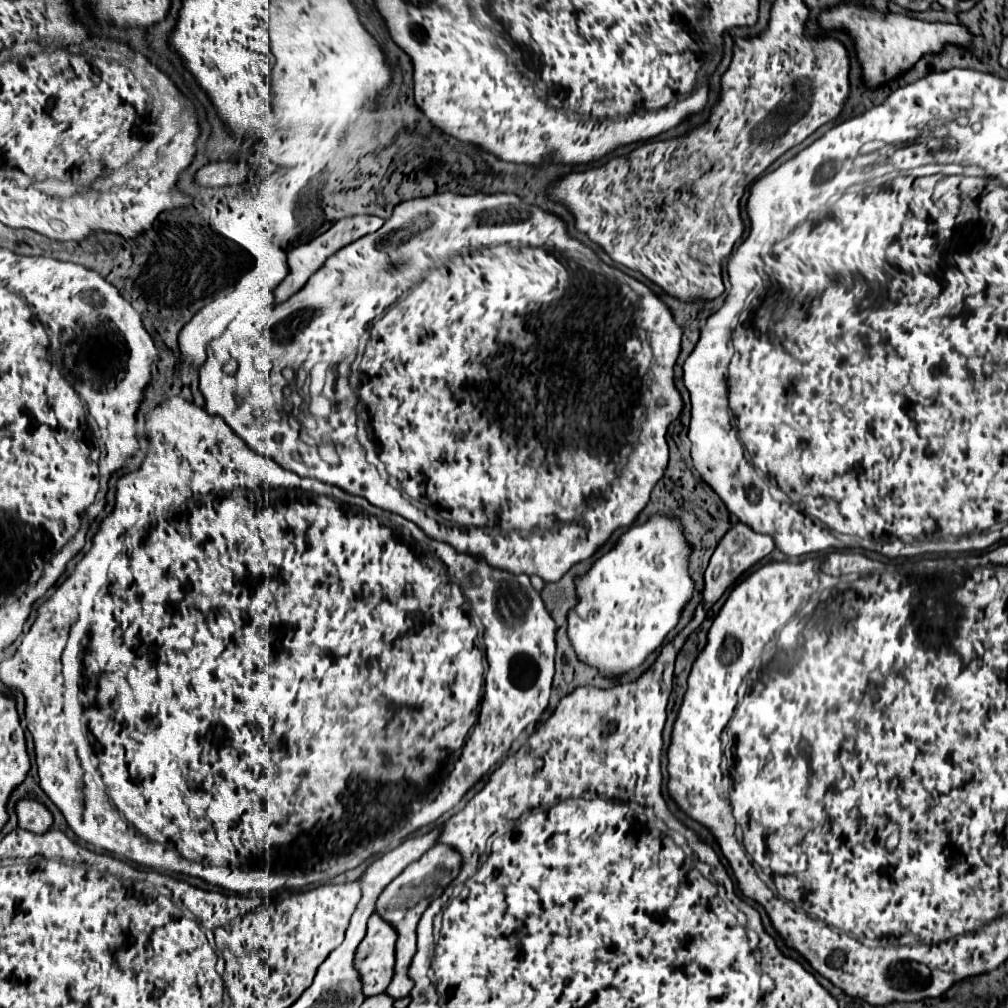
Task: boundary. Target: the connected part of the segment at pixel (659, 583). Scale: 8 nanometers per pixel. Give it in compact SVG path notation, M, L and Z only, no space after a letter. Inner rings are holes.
M657 514L641 526L631 526L619 538L617 546L599 558L593 568L575 582L579 604L569 612L567 632L577 658L589 666L595 666L605 678L617 678L637 668L655 648L659 648L667 632L677 624L683 606L693 594L693 580L687 574L689 554L691 546L685 542L679 522L665 514Z

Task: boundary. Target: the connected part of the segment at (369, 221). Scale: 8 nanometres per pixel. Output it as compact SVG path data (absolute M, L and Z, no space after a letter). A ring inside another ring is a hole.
M347 216L347 218L339 220L339 222L335 222L325 234L317 236L315 240L311 240L311 242L307 242L307 244L303 244L303 246L297 246L297 248L293 248L293 250L289 250L289 254L287 254L289 274L287 274L287 278L285 278L285 280L277 286L277 290L275 290L277 302L285 302L289 296L293 296L295 292L299 292L299 290L307 284L309 276L313 276L313 274L323 266L323 262L325 262L331 254L335 254L339 248L343 248L343 246L347 246L347 244L359 240L359 238L365 236L365 234L371 234L371 232L379 230L381 226L383 226L383 218L379 218L379 216Z

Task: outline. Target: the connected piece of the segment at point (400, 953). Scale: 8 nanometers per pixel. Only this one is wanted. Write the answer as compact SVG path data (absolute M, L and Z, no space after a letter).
M435 844L431 850L427 850L417 862L409 864L379 896L377 900L377 914L391 922L399 934L397 938L397 962L395 962L395 976L393 982L387 988L387 994L393 998L403 998L413 990L413 980L409 978L409 966L417 952L417 934L415 928L419 924L421 914L427 910L427 906L443 894L443 890L459 876L461 870L461 856L447 844Z

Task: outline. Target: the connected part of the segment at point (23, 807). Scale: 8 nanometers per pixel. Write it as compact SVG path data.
M27 798L17 802L17 818L19 828L33 834L45 834L53 824L53 814L43 804Z

